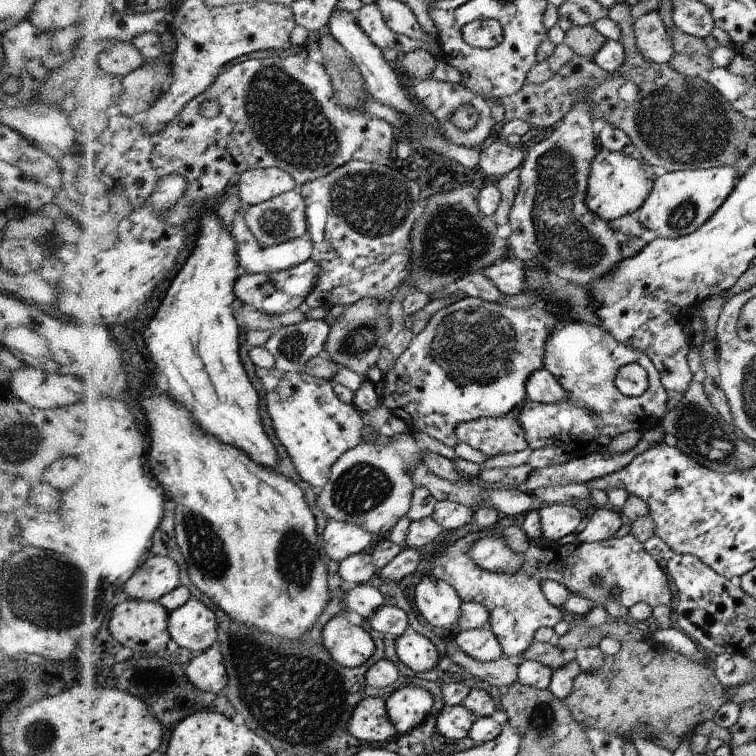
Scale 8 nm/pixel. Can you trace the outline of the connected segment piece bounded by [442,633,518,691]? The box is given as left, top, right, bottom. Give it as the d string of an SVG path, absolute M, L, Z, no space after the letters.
M442 634L447 637L446 654L448 654L448 658L452 658L452 662L466 668L466 672L470 672L475 678L480 678L490 686L503 691L518 680L517 662L513 663L505 656L496 661L479 662L462 652L448 634Z

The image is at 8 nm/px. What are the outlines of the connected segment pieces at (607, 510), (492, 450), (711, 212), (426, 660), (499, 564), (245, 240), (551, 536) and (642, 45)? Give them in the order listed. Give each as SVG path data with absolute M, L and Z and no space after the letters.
M609 505L596 508L586 528L577 534L579 543L603 542L613 538L622 527L621 514Z
M516 414L501 418L485 417L460 422L455 429L461 443L480 450L488 457L516 453L528 448L526 434L518 423Z
M736 166L708 167L705 170L682 170L673 171L660 176L655 180L654 189L651 196L644 202L644 205L637 211L640 224L644 228L652 230L656 237L679 238L687 236L705 225L724 205L724 202L735 191L735 186L739 180L739 173Z
M411 631L396 639L396 654L414 672L430 672L440 662L436 646L422 634Z
M484 534L470 546L468 554L479 567L502 574L514 575L524 564L524 556L512 552L506 538L500 534Z
M241 199L240 208L236 212L231 230L234 238L236 238L236 242L238 242L238 258L240 260L242 276L245 274L282 272L301 266L312 259L315 244L310 236L296 238L292 241L273 246L260 242L256 234L252 232L252 228L248 225L248 209L247 203Z
M562 503L538 505L538 512L542 530L541 537L548 542L557 542L575 533L576 526L582 521L580 512L574 506Z
M658 11L644 14L633 24L634 37L640 54L656 64L668 63L675 55L672 38Z

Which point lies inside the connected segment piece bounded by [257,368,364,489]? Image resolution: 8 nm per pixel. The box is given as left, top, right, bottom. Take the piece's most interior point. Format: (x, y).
(316, 427)

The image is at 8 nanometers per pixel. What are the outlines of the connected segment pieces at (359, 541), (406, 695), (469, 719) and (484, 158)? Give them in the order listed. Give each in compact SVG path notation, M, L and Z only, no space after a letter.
M332 520L324 531L324 549L330 559L341 562L344 558L370 548L372 534L350 522Z
M402 686L385 701L390 722L398 734L411 733L420 726L434 706L432 694L420 686Z
M463 705L447 706L438 712L435 726L437 733L442 735L445 740L457 740L469 737L470 730L478 716L472 714Z
M496 137L493 144L480 152L479 168L489 176L500 179L521 166L525 156L524 147L512 146L506 140Z

